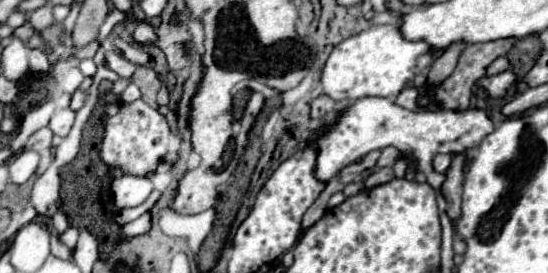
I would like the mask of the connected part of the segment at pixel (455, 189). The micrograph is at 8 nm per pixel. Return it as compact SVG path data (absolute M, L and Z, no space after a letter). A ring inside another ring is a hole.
M464 154L454 156L450 172L446 172L446 182L442 184L442 194L448 202L448 216L456 222L460 216L460 198L462 198L462 178L464 178Z

